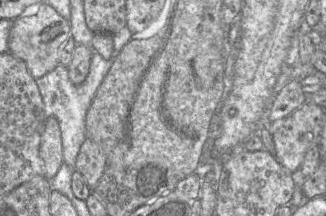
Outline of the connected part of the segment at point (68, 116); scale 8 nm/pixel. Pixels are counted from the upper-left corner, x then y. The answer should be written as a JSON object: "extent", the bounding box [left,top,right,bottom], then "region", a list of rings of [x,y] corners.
{"extent":[36,26,133,169],"region":[[[127,26],[113,34],[113,57],[104,59],[98,52],[93,51],[89,72],[80,85],[74,85],[68,76],[67,66],[58,64],[52,71],[42,77],[36,78],[36,85],[41,95],[44,112],[47,117],[56,118],[61,135],[63,163],[75,169],[75,162],[79,149],[85,140],[85,117],[91,102],[101,85],[103,79],[111,68],[116,55],[132,39],[133,34]]]}

